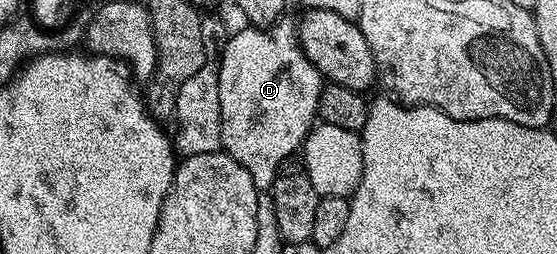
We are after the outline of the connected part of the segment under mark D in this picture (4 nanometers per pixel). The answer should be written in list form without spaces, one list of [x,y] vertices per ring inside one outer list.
[[[283,17],[270,27],[256,27],[253,25],[243,26],[243,31],[235,30],[226,40],[226,48],[220,53],[218,64],[218,80],[220,81],[220,117],[222,118],[222,150],[233,157],[252,177],[252,181],[257,185],[259,192],[269,192],[271,185],[274,184],[274,178],[282,164],[291,158],[290,155],[299,150],[302,144],[306,142],[306,134],[311,127],[315,126],[316,116],[318,114],[318,98],[324,86],[322,74],[308,61],[308,57],[303,53],[301,45],[298,44],[298,28],[293,22],[289,23],[289,18]]]

